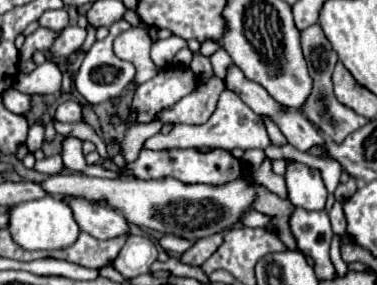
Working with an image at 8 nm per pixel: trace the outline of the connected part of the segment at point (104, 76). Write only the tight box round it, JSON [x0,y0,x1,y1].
[75,22,135,104]

